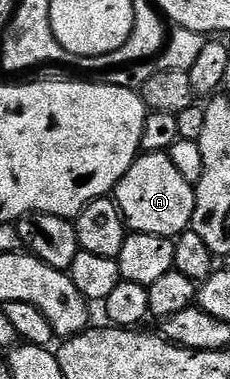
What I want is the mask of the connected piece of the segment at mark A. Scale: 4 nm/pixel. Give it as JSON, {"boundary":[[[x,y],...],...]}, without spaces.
{"boundary":[[[142,153],[131,164],[129,171],[121,177],[115,191],[115,201],[121,214],[125,217],[125,225],[130,231],[139,234],[154,234],[164,238],[176,239],[193,225],[193,213],[197,207],[195,186],[183,178],[182,173],[172,163],[168,153]]]}

